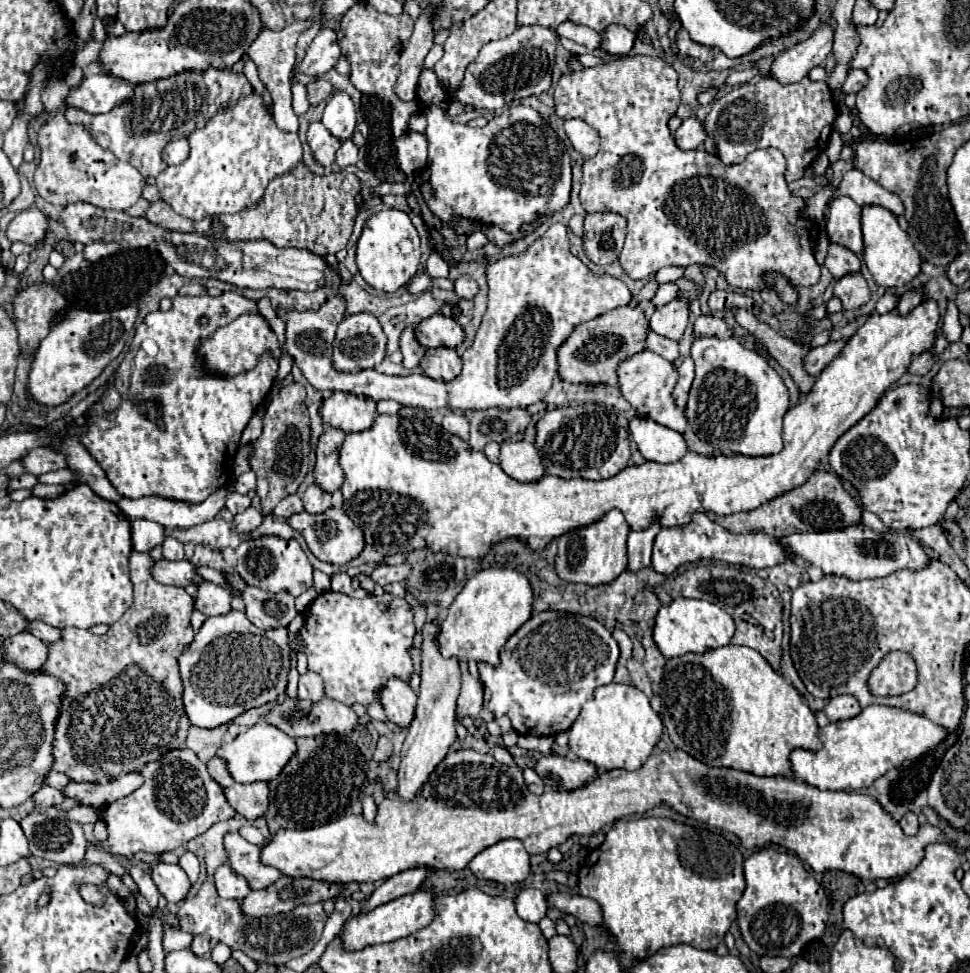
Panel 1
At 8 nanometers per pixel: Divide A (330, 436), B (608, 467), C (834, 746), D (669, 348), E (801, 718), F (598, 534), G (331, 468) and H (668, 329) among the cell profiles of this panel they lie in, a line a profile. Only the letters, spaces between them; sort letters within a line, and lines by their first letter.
A G
B
C
D
E
F
H

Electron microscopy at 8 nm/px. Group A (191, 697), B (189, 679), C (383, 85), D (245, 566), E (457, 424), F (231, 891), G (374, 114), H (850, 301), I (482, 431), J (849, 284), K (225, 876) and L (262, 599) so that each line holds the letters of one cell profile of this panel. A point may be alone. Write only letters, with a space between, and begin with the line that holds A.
A B
C G
D
E
F K
H J
I
L

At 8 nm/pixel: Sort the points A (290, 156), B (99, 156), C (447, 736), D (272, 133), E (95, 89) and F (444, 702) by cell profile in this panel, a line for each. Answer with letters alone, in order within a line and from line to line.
A D
B
C F
E

